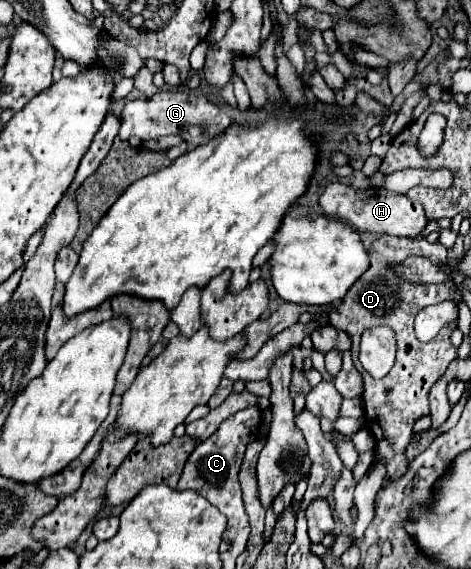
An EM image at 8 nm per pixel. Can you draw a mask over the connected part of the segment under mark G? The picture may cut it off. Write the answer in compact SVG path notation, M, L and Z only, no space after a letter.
M162 91L150 99L126 101L126 107L120 115L118 137L126 141L130 137L138 137L140 141L150 141L166 135L182 135L186 141L190 141L190 147L196 147L196 145L208 143L212 137L222 133L230 123L234 121L206 97L196 97L192 93L188 95L188 93Z

